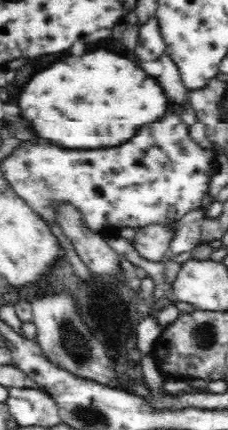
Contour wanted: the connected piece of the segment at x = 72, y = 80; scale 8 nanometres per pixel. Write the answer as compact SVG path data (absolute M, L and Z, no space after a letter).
M93 50L83 56L65 56L45 70L33 74L19 94L21 116L29 120L39 138L47 138L63 148L77 150L83 150L83 146L87 150L95 150L123 144L125 140L129 140L129 136L137 132L137 128L141 128L141 124L149 124L149 120L155 121L161 117L168 104L168 98L156 79L147 76L133 60L121 58L119 54L107 50Z

